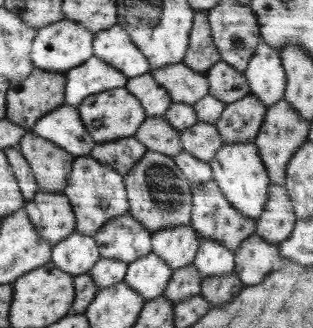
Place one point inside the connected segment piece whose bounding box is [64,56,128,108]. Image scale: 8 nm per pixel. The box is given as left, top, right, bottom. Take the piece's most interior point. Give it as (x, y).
(94, 76)

